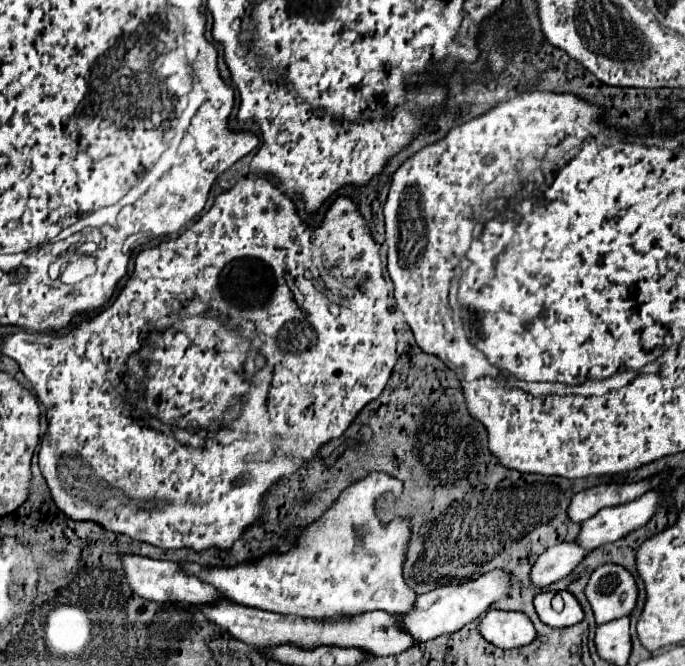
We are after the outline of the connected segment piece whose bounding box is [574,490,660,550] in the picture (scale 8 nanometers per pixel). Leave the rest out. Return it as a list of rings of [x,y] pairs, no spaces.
[[[650,490],[628,504],[600,510],[588,522],[580,524],[580,532],[574,542],[578,546],[584,546],[586,550],[594,550],[608,542],[616,542],[624,538],[628,532],[644,526],[654,516],[658,500],[658,492]]]

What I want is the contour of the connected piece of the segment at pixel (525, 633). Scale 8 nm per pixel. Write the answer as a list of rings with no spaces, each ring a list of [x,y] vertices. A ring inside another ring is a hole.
[[[492,608],[482,616],[478,632],[484,636],[484,640],[498,648],[526,646],[536,638],[536,630],[526,614]]]

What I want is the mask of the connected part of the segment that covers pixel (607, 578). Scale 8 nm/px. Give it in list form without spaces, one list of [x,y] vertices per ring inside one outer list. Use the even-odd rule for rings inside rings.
[[[602,564],[592,572],[584,594],[592,606],[596,624],[606,624],[632,612],[638,590],[628,570],[618,564]]]

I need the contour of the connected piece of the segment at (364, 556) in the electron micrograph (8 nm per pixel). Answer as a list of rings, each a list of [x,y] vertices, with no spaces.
[[[368,474],[364,480],[352,484],[344,490],[344,494],[338,498],[338,502],[324,512],[324,520],[320,518],[318,524],[312,528],[306,528],[304,534],[296,540],[294,550],[288,554],[268,554],[260,558],[256,564],[238,564],[232,568],[202,568],[198,564],[180,564],[188,574],[198,576],[200,580],[206,580],[216,586],[218,592],[222,592],[228,600],[252,606],[268,612],[278,614],[296,614],[296,616],[310,616],[310,618],[332,618],[332,616],[352,616],[352,614],[364,614],[372,610],[384,610],[388,614],[400,614],[412,608],[416,594],[406,586],[402,578],[402,564],[404,564],[404,550],[410,540],[410,522],[408,518],[394,518],[390,526],[384,526],[376,514],[374,514],[374,502],[380,494],[400,494],[402,482],[388,474]]]

